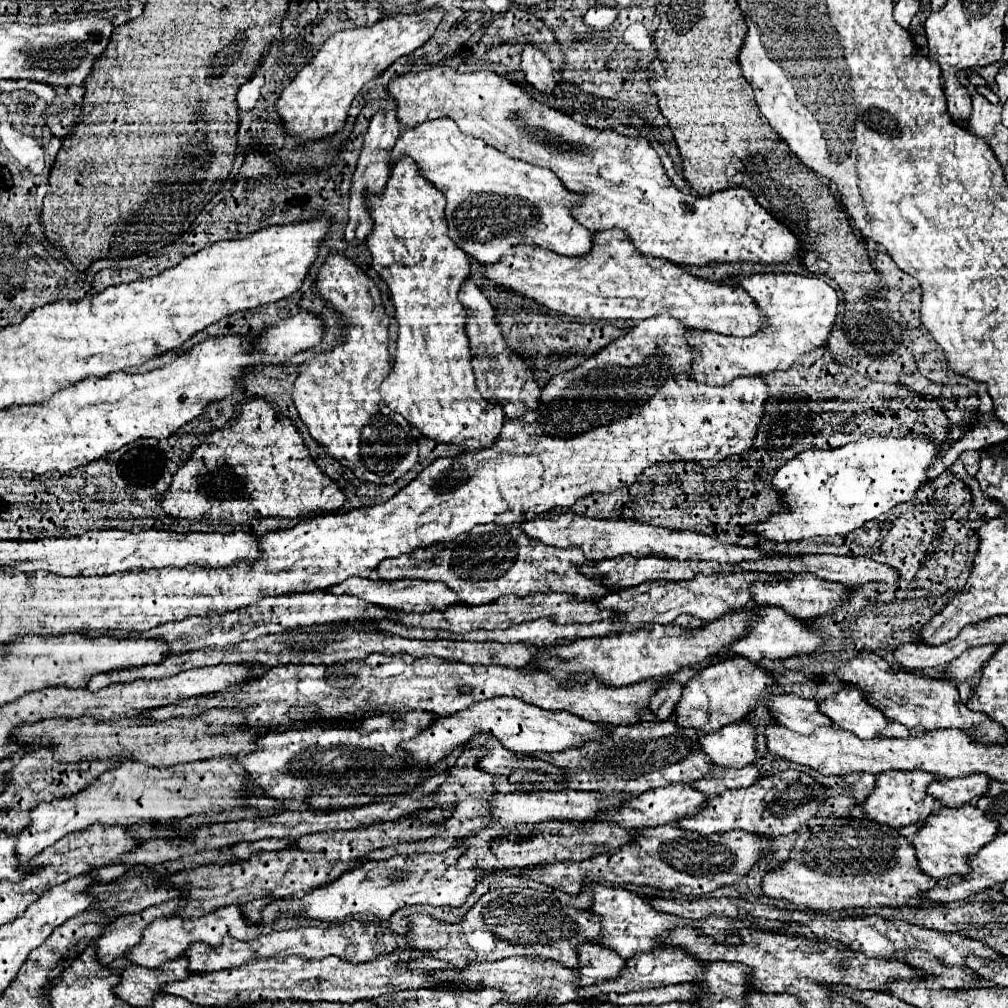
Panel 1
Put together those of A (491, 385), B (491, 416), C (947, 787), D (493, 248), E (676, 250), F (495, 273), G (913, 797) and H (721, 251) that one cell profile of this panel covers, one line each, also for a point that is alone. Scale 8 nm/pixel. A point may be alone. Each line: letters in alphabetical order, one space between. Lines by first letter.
A
B
C
D
E H
F
G

